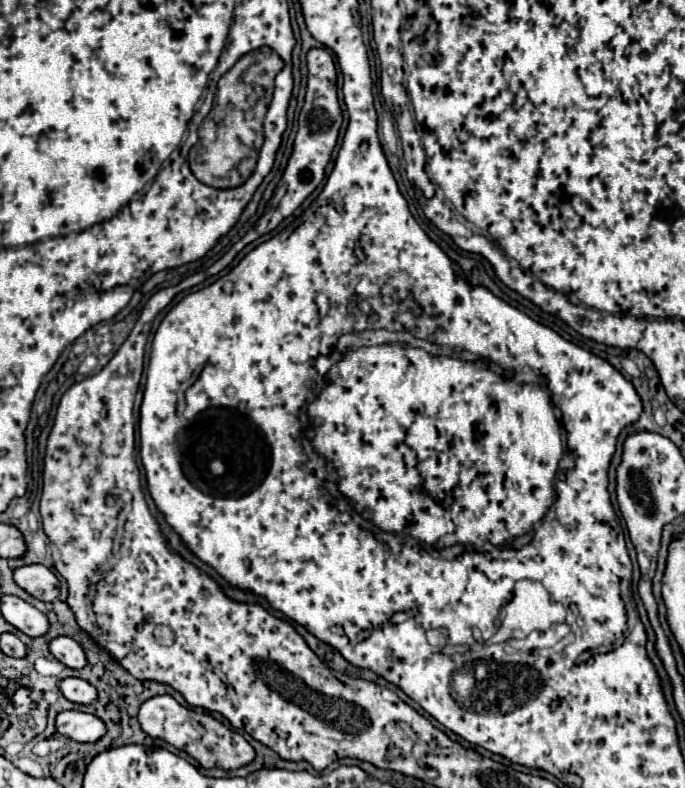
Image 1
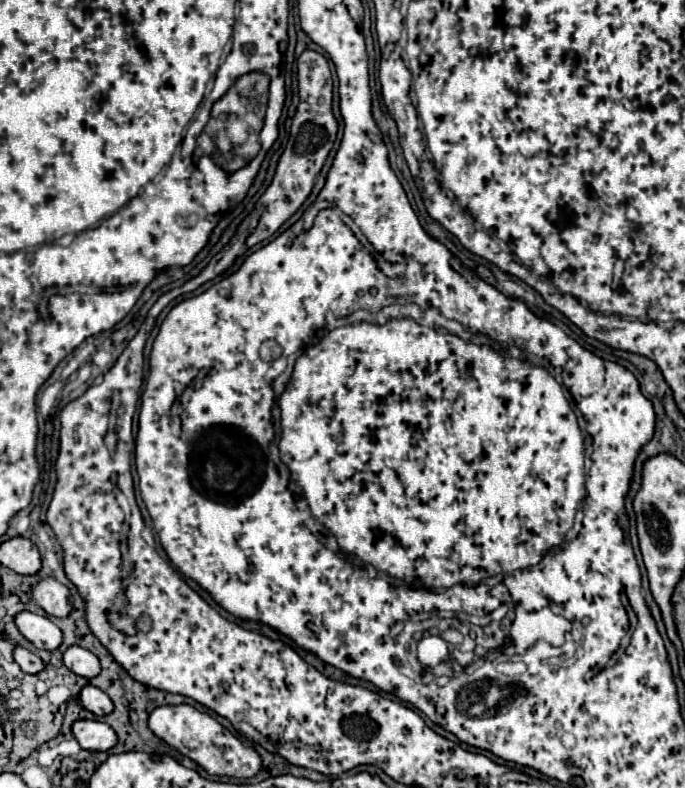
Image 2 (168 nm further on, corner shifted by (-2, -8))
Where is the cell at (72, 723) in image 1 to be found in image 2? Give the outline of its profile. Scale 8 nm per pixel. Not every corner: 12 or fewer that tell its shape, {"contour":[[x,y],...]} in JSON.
{"contour":[[75,721],[73,733],[87,751],[109,751],[115,731],[103,721]]}

